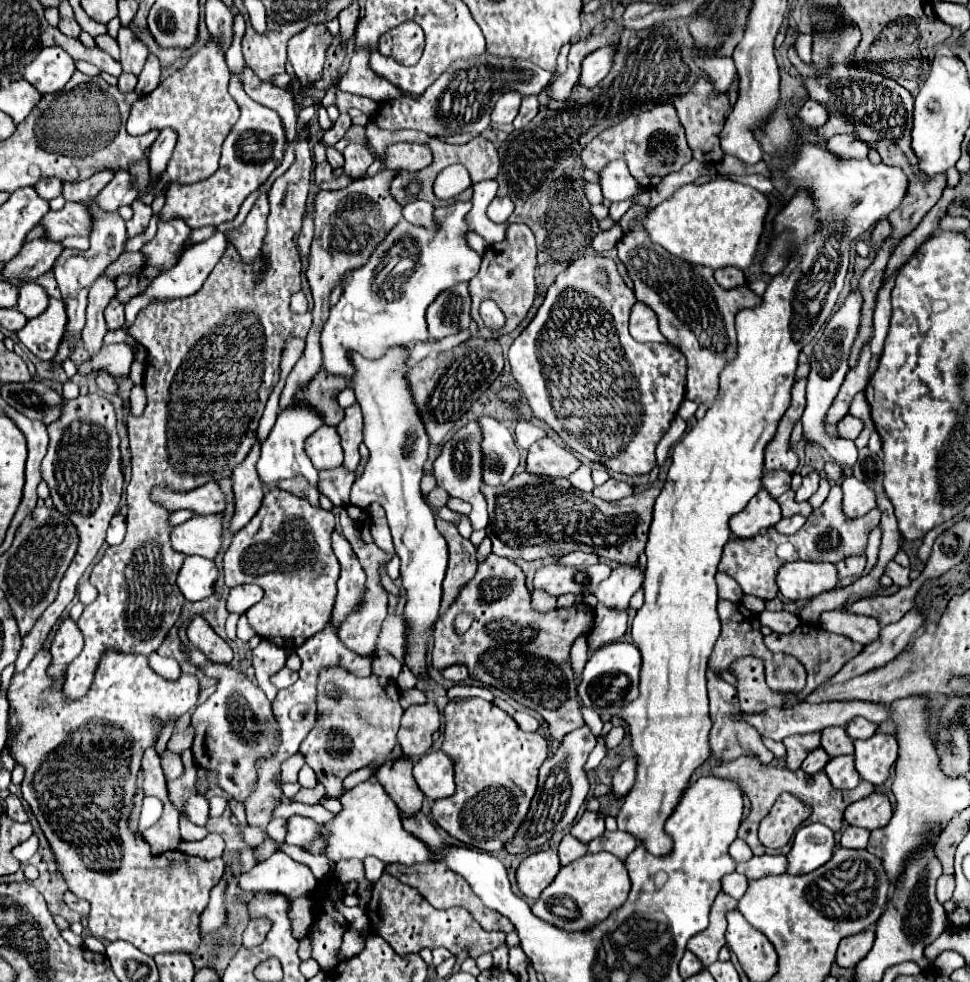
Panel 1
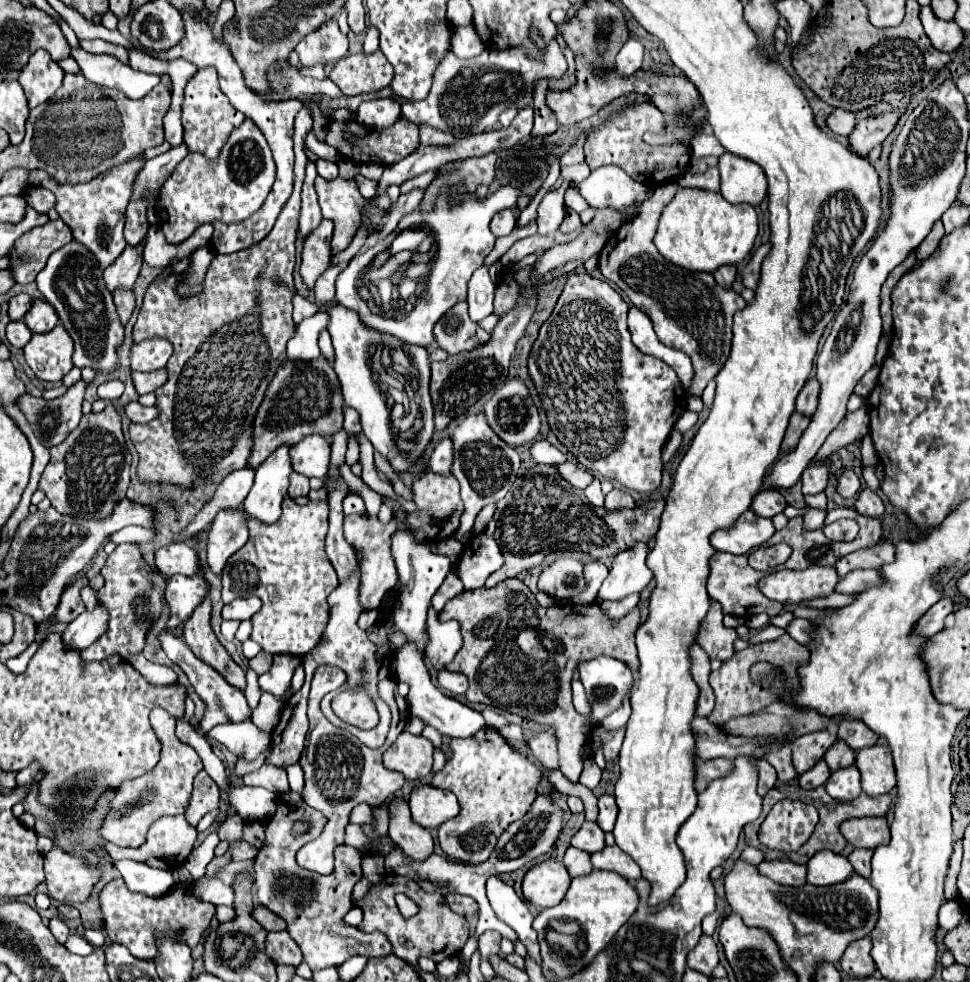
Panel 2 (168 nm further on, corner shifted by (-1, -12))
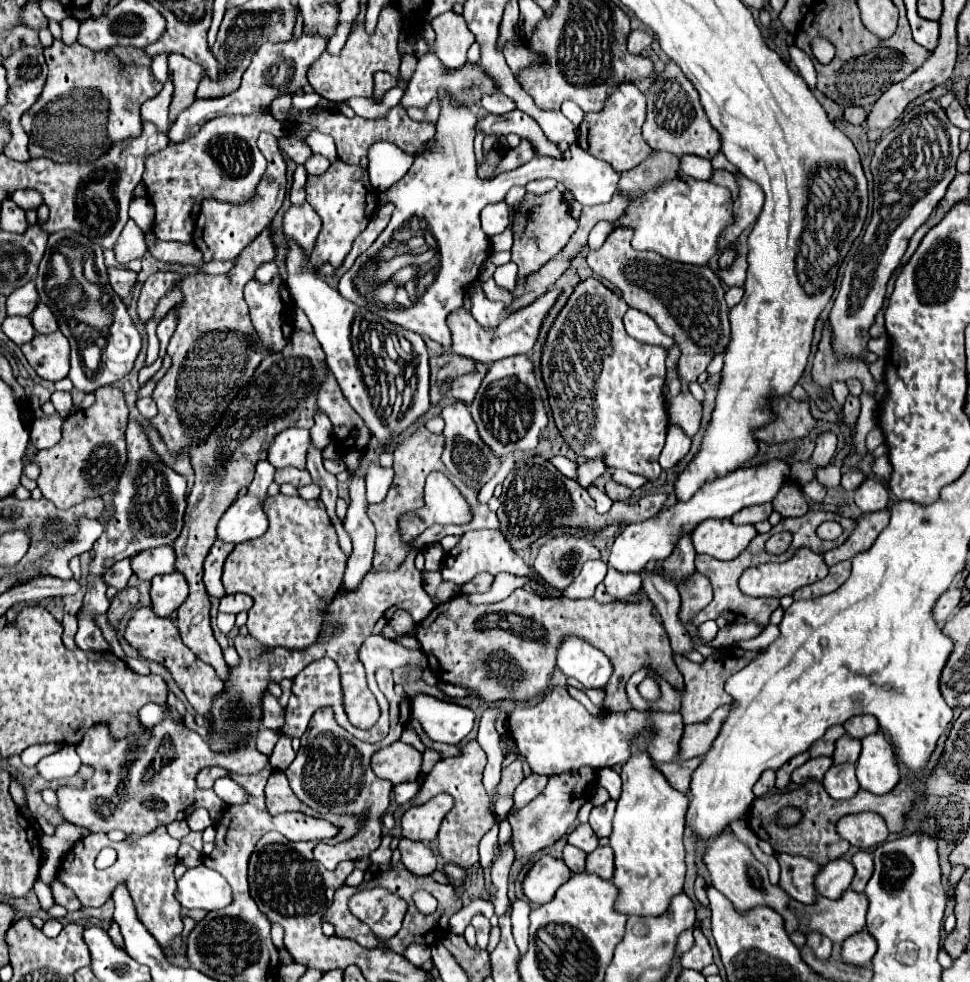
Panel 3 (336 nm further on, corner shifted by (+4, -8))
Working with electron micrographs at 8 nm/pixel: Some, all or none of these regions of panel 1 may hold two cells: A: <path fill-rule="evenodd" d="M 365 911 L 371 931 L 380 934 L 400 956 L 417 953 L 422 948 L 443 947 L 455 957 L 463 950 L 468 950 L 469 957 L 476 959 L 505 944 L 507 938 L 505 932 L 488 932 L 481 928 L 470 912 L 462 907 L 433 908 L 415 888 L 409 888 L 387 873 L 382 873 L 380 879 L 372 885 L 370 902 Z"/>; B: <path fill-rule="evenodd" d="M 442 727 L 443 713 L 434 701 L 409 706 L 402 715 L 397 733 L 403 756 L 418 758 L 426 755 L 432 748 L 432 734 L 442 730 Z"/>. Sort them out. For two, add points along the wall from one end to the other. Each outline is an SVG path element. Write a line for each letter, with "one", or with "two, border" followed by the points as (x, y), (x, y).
A: one
B: one

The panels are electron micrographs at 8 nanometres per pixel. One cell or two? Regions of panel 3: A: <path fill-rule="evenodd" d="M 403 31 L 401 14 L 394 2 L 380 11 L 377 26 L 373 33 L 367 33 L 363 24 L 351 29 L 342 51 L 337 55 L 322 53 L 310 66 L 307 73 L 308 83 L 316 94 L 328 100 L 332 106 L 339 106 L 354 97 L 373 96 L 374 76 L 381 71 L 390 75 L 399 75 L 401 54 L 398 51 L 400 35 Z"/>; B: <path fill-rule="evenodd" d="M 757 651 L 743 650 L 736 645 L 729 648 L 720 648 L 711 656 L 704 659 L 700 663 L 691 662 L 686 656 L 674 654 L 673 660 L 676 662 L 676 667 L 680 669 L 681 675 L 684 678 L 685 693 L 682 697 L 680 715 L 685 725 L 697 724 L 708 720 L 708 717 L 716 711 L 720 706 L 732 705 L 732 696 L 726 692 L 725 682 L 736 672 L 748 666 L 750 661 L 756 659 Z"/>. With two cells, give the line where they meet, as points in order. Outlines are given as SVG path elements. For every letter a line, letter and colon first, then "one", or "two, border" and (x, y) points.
A: one
B: one

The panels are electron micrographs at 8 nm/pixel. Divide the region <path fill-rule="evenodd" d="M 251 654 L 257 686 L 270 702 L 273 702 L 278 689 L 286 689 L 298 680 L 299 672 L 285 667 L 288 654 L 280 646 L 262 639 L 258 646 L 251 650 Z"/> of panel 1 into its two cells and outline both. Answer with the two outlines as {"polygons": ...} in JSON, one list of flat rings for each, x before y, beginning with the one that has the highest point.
{"polygons":[[[262,639,258,646,251,650,251,654,257,686,266,694,268,700,273,702,278,688,272,685,270,678,280,669,284,669,288,654,285,649,266,639]],[[284,667,284,669,280,669,280,671,276,672,276,674,270,678,270,681,276,688,286,689,292,686,292,684,295,684,298,678,299,672]]]}

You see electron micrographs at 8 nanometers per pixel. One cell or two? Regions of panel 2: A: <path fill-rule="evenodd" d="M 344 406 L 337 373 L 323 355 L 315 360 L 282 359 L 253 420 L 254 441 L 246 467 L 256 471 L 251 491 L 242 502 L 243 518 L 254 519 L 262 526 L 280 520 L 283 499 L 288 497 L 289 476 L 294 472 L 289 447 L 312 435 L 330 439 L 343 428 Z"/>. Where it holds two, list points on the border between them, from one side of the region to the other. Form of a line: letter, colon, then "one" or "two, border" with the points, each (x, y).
A: two, border (288, 447), (286, 445), (280, 446), (256, 469)

